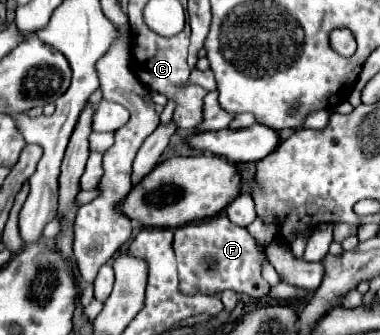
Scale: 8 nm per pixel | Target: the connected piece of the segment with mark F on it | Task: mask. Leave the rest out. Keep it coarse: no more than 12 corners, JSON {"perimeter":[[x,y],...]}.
{"perimeter":[[225,212],[177,228],[181,292],[259,300],[267,262]]}

